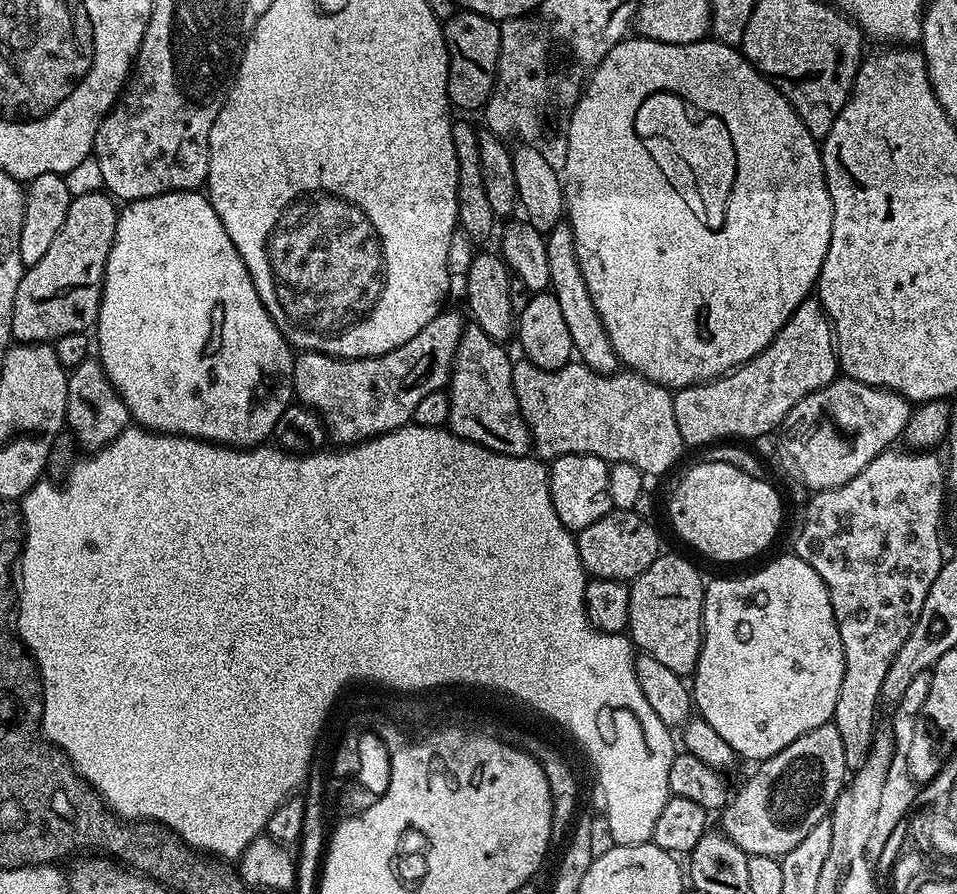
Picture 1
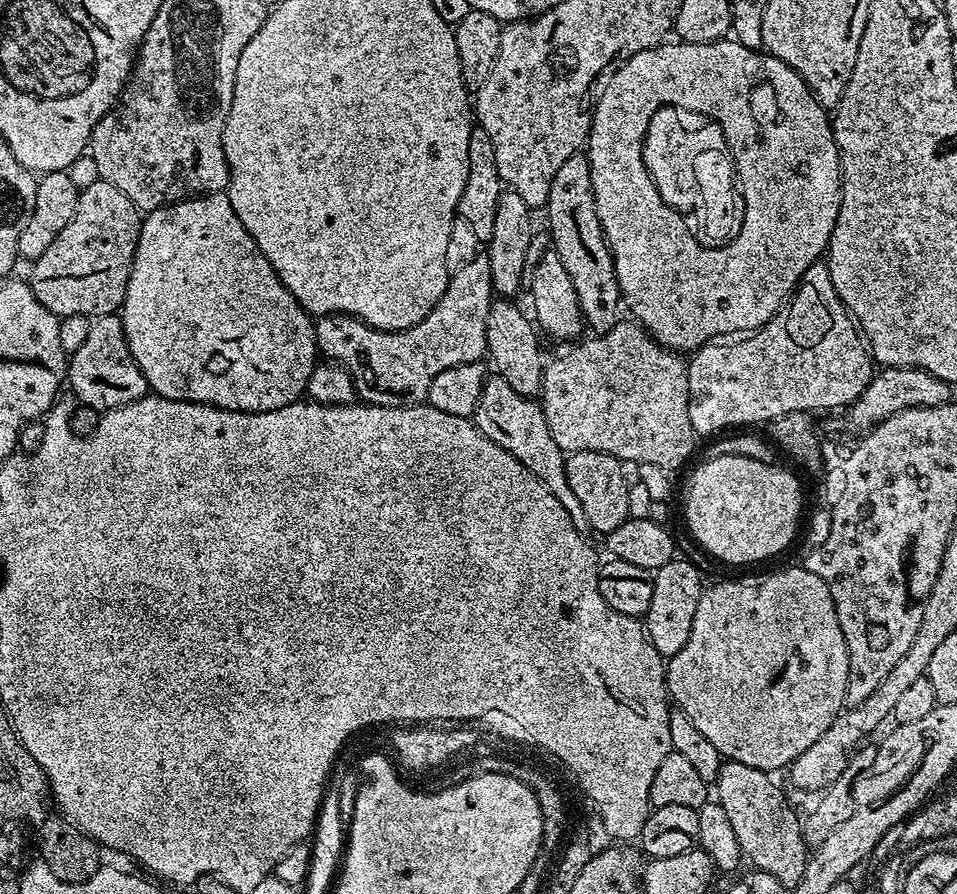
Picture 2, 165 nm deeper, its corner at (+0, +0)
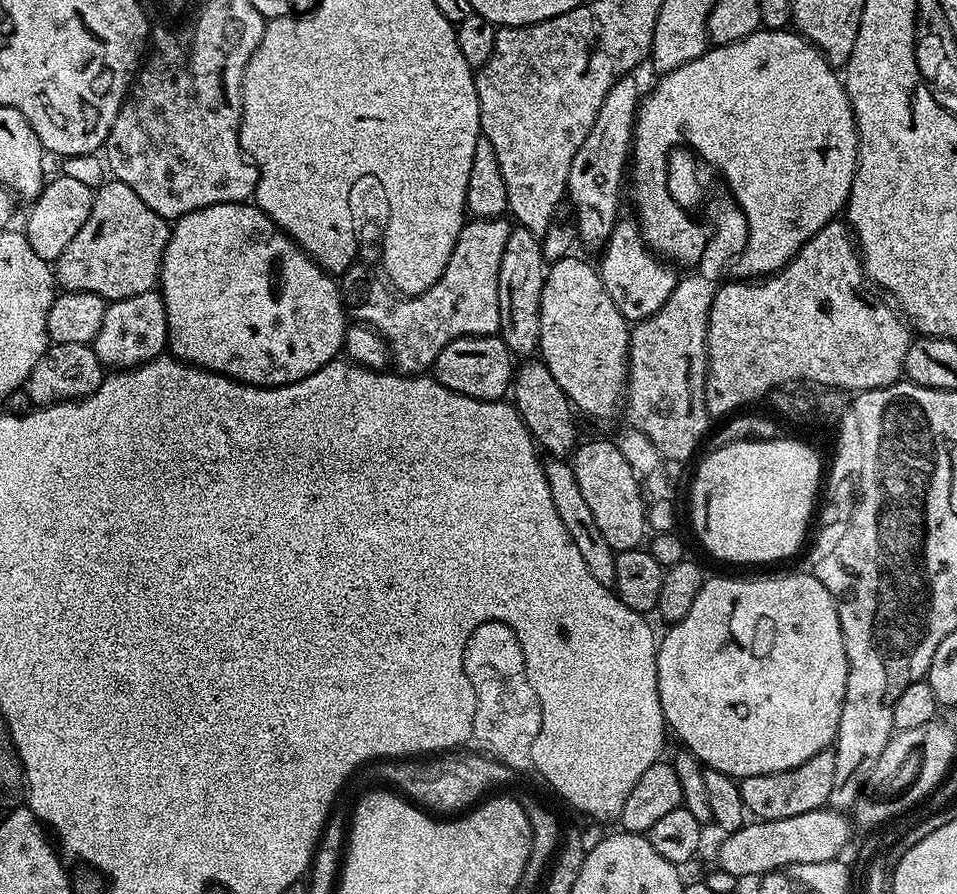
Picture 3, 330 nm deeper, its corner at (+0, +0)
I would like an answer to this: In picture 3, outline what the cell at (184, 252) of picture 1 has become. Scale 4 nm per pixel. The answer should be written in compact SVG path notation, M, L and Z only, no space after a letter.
M252 202L215 204L179 216L168 233L158 291L164 297L168 315L171 355L260 388L293 384L322 370L322 366L341 355L344 331L349 325L337 277L310 259Z

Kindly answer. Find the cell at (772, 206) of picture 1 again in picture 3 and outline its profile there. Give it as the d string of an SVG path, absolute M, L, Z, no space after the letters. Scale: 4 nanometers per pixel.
M764 28L759 32L750 34L741 40L735 40L729 44L717 44L709 47L707 52L703 52L697 60L686 62L678 66L678 70L665 72L659 77L660 81L652 88L652 93L645 95L640 102L640 108L636 111L636 125L632 130L632 150L630 153L630 184L632 180L632 200L636 203L635 219L640 225L640 233L644 236L644 242L656 253L657 256L673 265L681 266L688 260L688 256L699 258L702 250L706 246L709 233L705 225L699 224L696 220L691 220L689 213L670 198L668 189L668 158L670 153L677 146L687 146L693 153L702 157L705 165L713 164L722 175L728 179L727 187L730 189L732 197L738 202L738 206L746 214L748 223L748 241L746 250L740 255L738 267L740 267L741 277L744 278L767 278L785 268L798 254L798 250L822 226L833 223L836 216L845 211L848 203L848 195L852 189L852 179L856 173L856 159L860 153L860 139L856 133L856 120L852 116L852 107L848 92L844 88L843 79L838 75L837 69L828 63L819 48L811 44L810 41L801 36L795 30L785 30L782 28Z

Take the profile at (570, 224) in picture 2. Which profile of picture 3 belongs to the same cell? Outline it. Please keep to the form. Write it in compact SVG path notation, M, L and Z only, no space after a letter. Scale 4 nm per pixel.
M635 75L622 77L602 98L598 118L590 126L590 134L578 146L574 162L570 162L567 199L572 199L572 212L579 243L588 248L603 249L610 238L620 212L620 183L625 183L626 169L630 164L632 130L636 125L636 111L640 108L642 91L636 85Z

